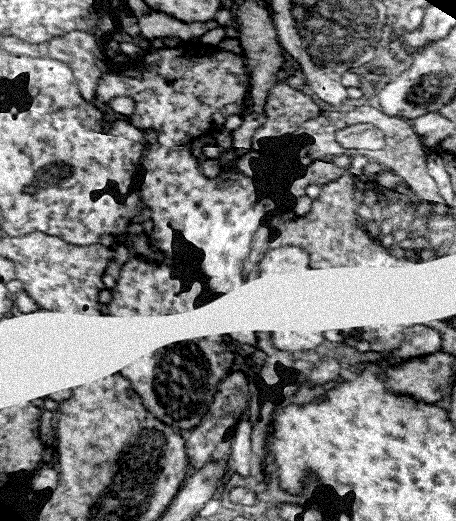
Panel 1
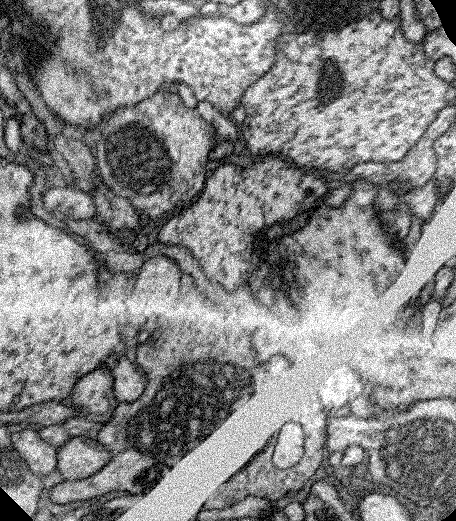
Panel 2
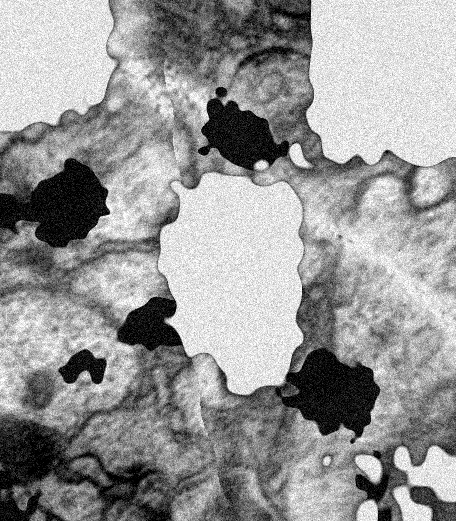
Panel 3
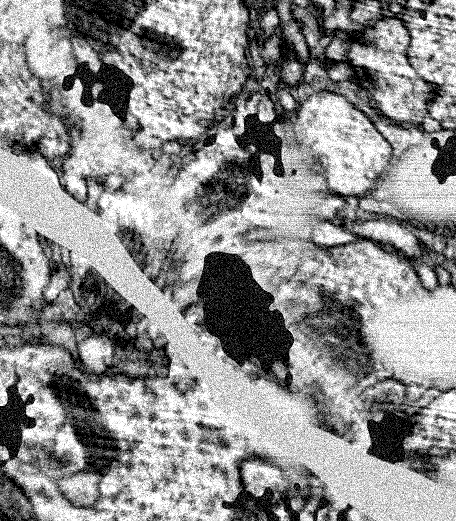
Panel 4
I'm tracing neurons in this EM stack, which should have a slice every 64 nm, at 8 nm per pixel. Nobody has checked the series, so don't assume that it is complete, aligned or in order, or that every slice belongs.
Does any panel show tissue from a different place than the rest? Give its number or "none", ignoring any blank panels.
none

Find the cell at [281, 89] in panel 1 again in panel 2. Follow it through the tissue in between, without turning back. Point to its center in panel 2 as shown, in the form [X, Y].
[339, 387]

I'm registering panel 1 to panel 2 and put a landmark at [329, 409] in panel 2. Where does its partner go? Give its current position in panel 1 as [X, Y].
[311, 113]

